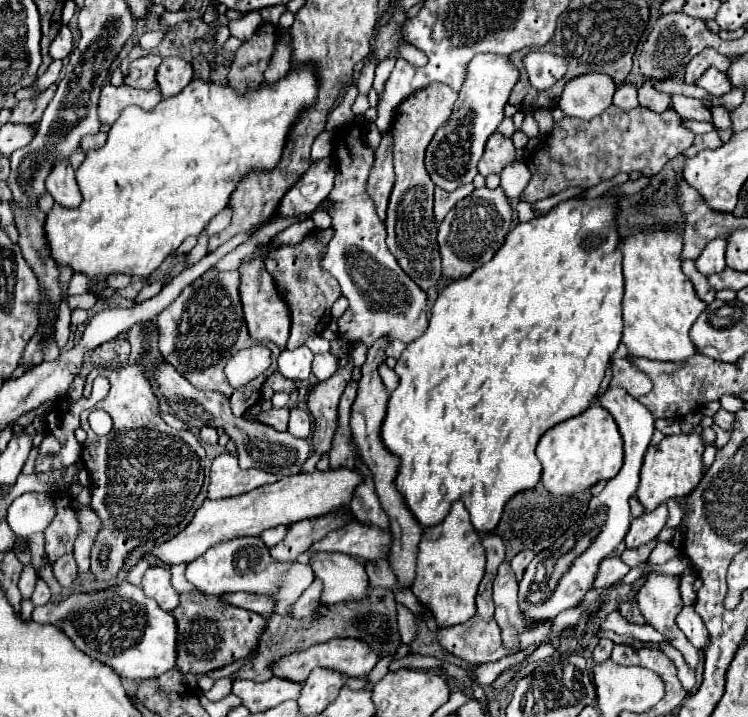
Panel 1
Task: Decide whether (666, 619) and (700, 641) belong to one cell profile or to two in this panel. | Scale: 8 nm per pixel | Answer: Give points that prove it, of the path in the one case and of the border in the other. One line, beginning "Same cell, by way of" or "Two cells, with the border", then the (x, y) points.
Two cells, with the border (685, 606), (676, 616), (676, 624), (686, 635), (686, 638), (699, 650)

